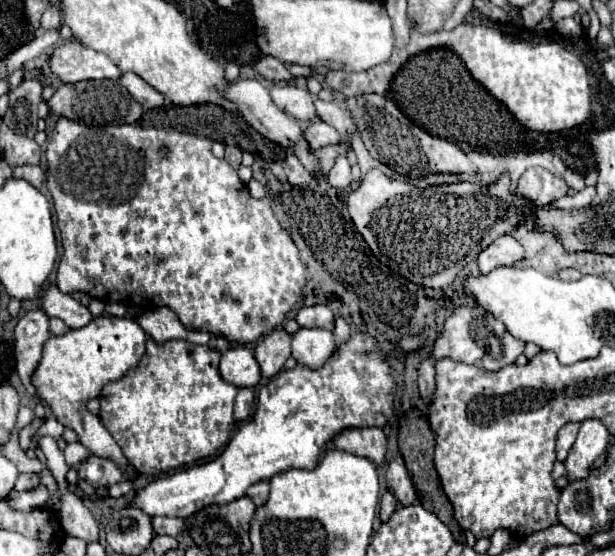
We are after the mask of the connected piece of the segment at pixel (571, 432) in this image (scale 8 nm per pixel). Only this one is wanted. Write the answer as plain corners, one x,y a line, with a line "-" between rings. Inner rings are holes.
569,422
565,424
559,434
557,434
557,460
559,462
565,462
567,460
567,454
575,442
575,436
577,436
577,430
579,430
579,422

